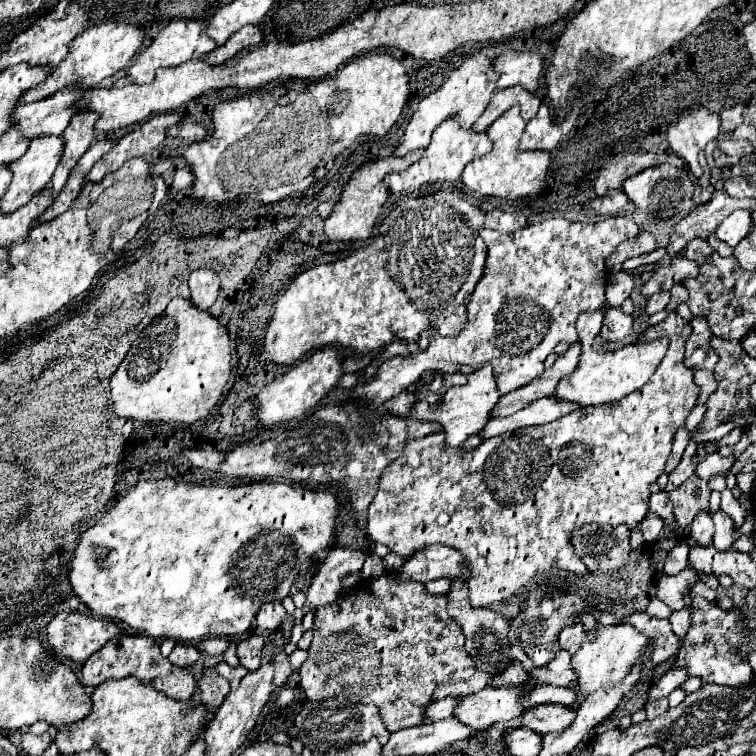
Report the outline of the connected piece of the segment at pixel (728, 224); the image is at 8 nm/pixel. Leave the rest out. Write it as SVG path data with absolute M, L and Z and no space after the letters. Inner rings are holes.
M734 210L724 222L716 228L716 236L728 246L736 246L752 230L752 214L748 210Z

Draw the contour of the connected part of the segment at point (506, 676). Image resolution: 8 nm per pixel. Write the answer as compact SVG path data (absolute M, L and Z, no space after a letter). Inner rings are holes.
M512 662L508 664L502 672L498 672L496 676L492 676L492 686L504 686L504 684L524 684L528 680L526 670L522 668L520 662Z

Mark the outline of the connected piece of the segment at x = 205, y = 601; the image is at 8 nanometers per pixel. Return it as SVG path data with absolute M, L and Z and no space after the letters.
M170 478L138 482L122 498L118 498L116 504L92 528L82 532L72 552L72 558L68 562L68 584L74 590L74 594L96 616L124 622L138 634L144 634L150 638L168 638L178 644L188 644L200 638L204 640L206 636L218 636L218 638L240 636L250 628L250 622L254 620L260 604L268 600L282 600L288 596L288 590L300 570L300 564L304 564L306 558L312 558L320 550L330 548L334 540L336 516L338 516L338 502L332 492L308 490L304 486L278 484L278 482L276 484L274 482L272 484L242 484L242 486L198 486L198 484L178 484Z

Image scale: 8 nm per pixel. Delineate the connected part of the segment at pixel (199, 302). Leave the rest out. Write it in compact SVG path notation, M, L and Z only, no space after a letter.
M194 270L188 280L190 292L192 292L192 302L200 310L208 310L218 296L220 290L220 280L214 270Z

